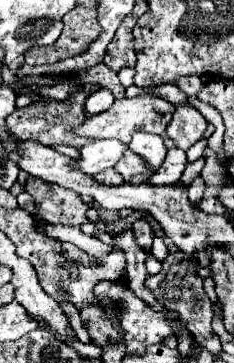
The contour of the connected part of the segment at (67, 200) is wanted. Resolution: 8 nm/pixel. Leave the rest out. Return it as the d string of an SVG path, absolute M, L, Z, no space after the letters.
M28 177L26 193L34 197L36 217L46 223L82 225L88 223L88 205L72 189L40 181L38 177Z

